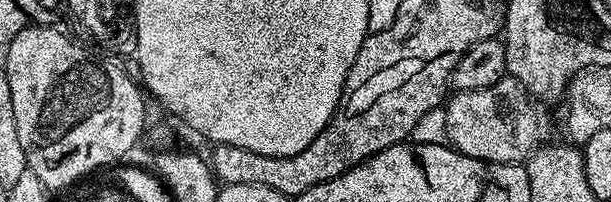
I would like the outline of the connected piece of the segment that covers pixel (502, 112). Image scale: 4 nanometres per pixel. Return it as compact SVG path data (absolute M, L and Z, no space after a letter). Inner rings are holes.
M505 77L497 81L497 85L477 89L476 91L455 91L446 104L447 122L449 124L449 143L462 155L480 159L485 164L518 163L535 154L540 146L539 111L534 107L532 96L528 95L526 87L516 79Z

